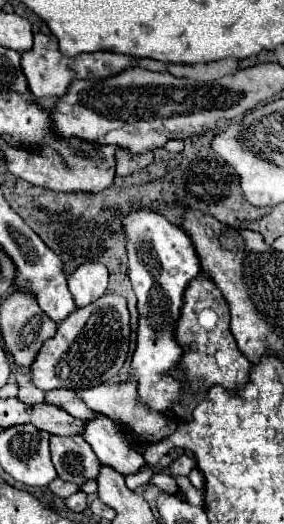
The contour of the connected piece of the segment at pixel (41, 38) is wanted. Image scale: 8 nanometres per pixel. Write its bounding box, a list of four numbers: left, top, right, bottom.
[22,33,136,97]

